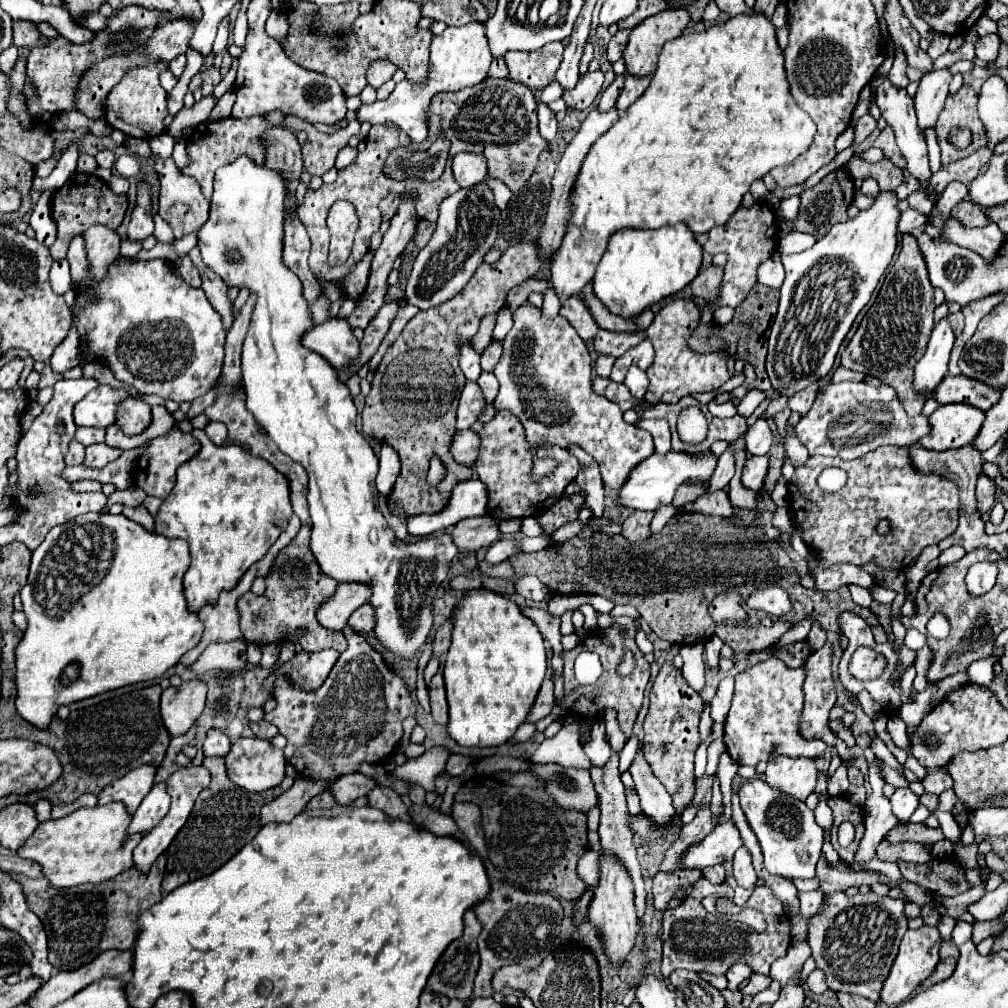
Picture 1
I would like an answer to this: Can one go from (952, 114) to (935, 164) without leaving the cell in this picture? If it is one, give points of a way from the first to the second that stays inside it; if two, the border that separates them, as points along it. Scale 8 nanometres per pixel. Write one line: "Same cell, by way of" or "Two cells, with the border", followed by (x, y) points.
Two cells, with the border (936, 129), (937, 141), (939, 141), (939, 147), (941, 148), (941, 163), (943, 164), (943, 166)

